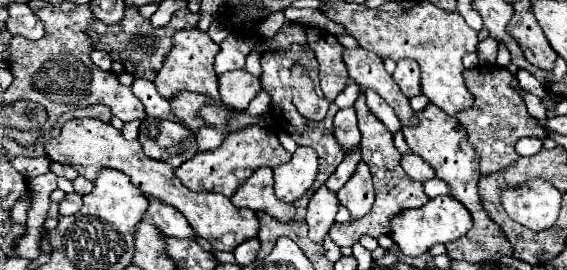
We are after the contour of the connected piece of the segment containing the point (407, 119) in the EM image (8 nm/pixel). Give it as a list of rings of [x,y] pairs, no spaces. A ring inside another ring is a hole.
[[[344,48],[342,58],[348,68],[350,78],[364,88],[374,88],[394,108],[402,128],[418,124],[416,112],[410,108],[408,98],[404,98],[394,78],[384,70],[382,58],[378,58],[376,54],[364,48],[354,48],[354,50]]]

